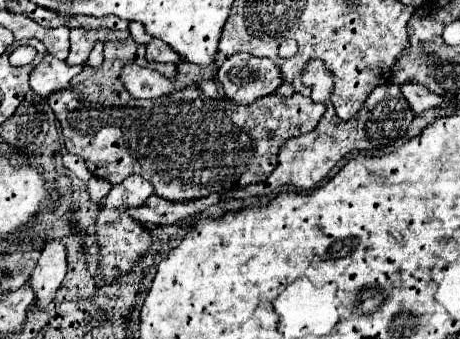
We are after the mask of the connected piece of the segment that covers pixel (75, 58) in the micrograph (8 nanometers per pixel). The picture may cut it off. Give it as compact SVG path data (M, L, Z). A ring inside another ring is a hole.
M76 27L70 29L70 53L66 63L70 65L82 65L86 63L94 43L98 41L122 41L130 37L128 31L110 31L110 29L84 29Z

